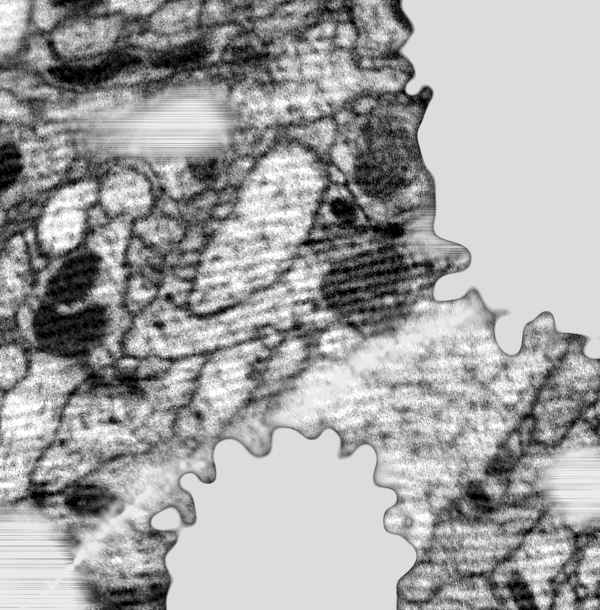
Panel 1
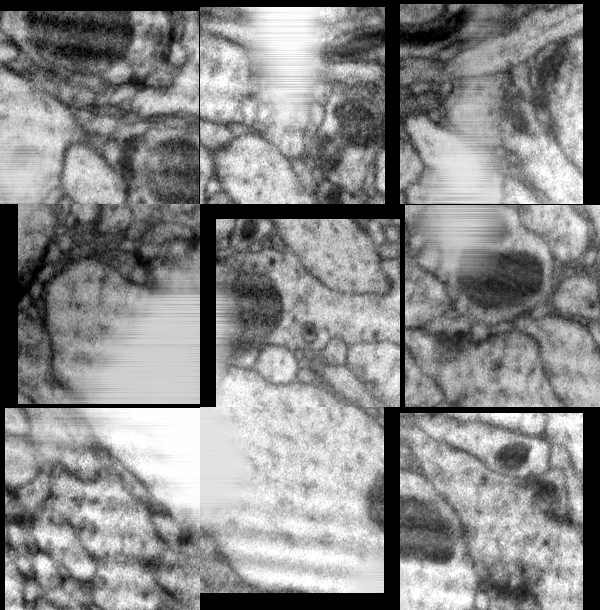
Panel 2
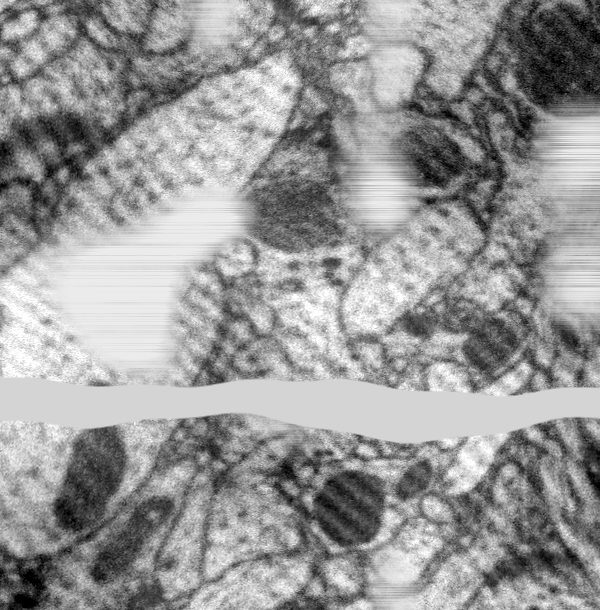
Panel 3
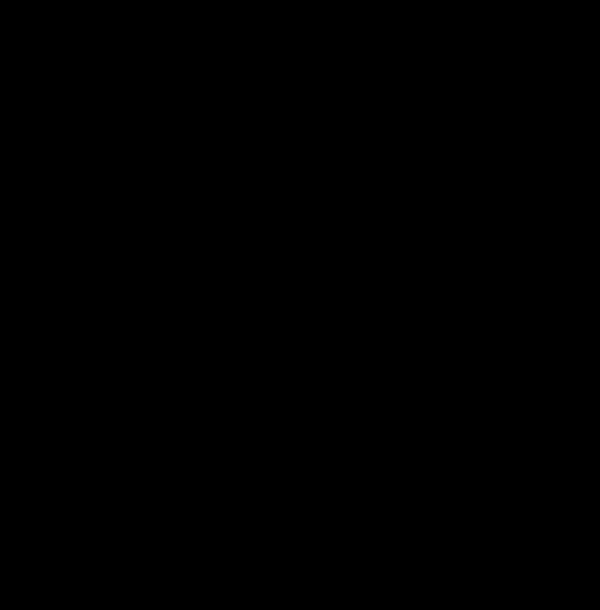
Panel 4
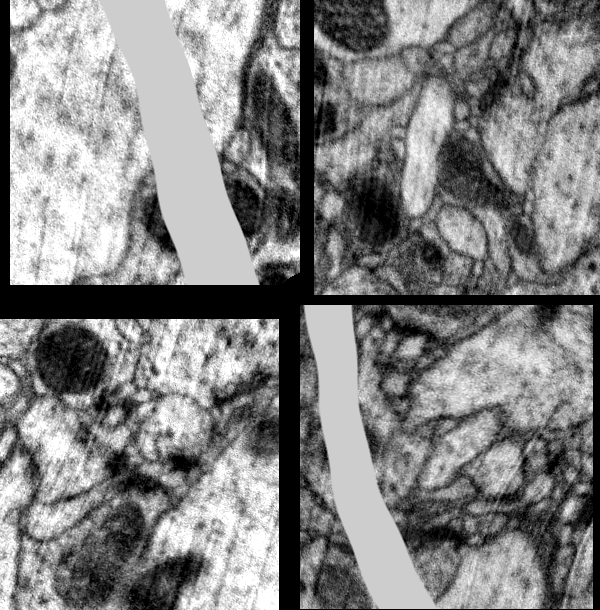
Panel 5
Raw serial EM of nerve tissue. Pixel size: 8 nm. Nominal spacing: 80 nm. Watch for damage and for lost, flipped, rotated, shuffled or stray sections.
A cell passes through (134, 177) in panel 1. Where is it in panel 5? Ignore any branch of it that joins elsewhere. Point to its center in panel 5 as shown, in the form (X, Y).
(461, 232)

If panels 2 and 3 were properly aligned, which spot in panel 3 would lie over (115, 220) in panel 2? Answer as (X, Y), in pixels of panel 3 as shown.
(351, 80)

